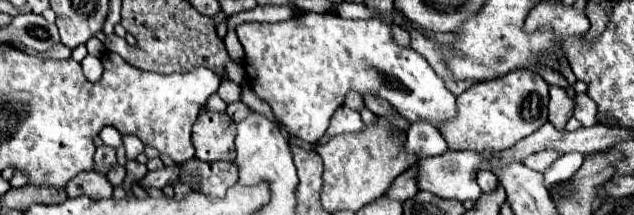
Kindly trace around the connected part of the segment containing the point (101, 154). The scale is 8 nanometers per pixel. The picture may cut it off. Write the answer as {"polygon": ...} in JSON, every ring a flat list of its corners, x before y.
{"polygon":[[98,146,94,160,96,160,96,172,106,174,108,168,112,168,112,166,116,164,116,154,114,154,114,150,108,148,108,146]]}

